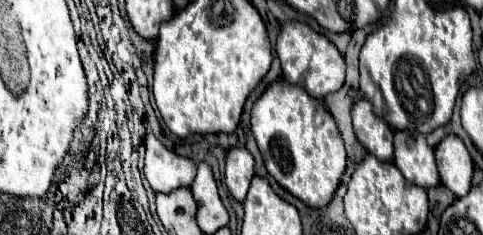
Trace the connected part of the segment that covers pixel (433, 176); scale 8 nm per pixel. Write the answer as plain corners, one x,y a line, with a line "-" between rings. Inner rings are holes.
398,131
394,135
394,163
402,171
404,179
418,187
436,187
440,183
440,175
434,161
434,149
426,145
426,137
418,131

